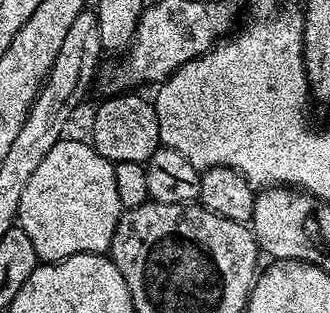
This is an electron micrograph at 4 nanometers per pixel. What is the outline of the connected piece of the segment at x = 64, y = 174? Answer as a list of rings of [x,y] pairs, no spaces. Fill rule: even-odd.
[[[65,137],[59,139],[42,157],[38,169],[30,177],[26,189],[22,189],[22,201],[18,201],[16,223],[34,244],[37,260],[57,263],[71,255],[99,255],[112,246],[114,229],[118,225],[122,208],[118,201],[118,189],[114,185],[114,164],[102,157],[91,142]]]

